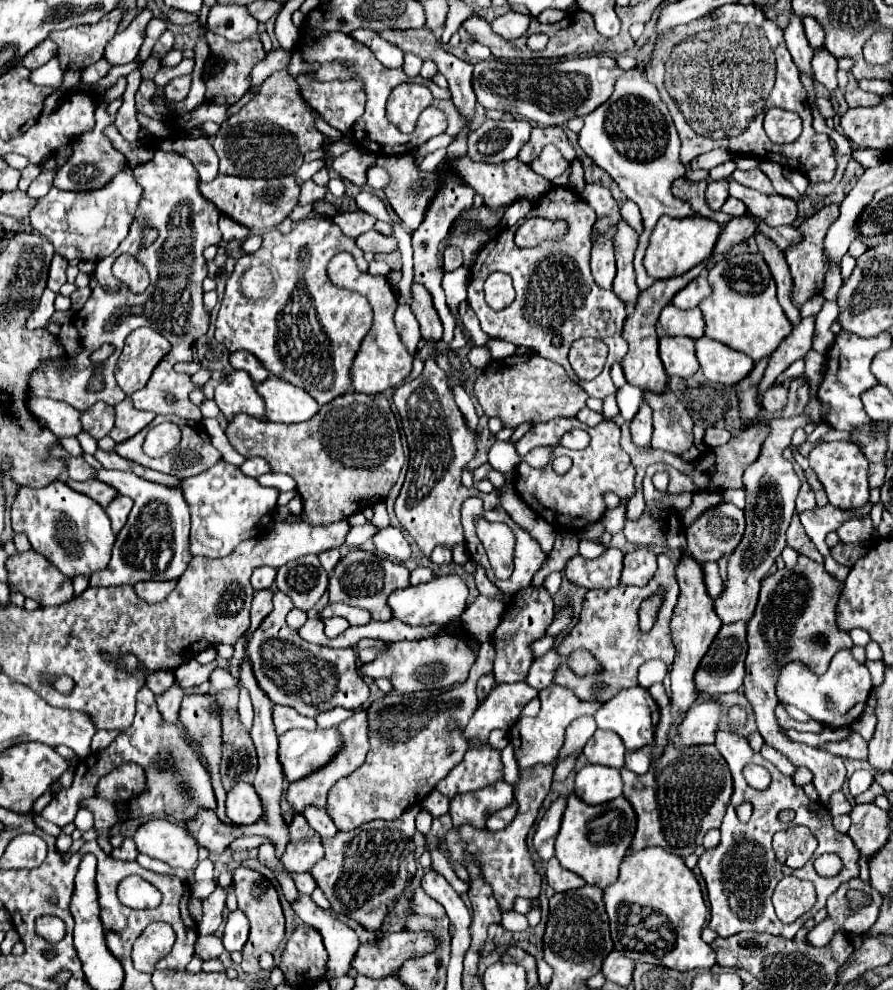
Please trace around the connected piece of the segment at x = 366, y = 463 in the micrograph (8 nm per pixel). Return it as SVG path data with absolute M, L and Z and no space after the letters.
M350 391L334 399L330 405L320 407L320 411L310 421L296 425L258 421L256 417L246 417L242 413L240 417L234 417L234 421L228 423L226 437L242 455L264 457L272 465L274 473L288 473L290 477L294 477L300 497L304 501L304 511L300 519L308 519L312 525L328 525L340 519L348 519L352 515L352 503L360 509L376 505L394 487L404 465L398 423L388 399L382 393L366 395Z

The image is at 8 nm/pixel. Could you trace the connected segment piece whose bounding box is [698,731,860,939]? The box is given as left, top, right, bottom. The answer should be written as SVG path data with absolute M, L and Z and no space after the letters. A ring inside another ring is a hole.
M718 731L716 733L716 741L714 741L716 749L722 753L722 757L726 759L730 771L732 771L732 779L734 779L734 793L732 793L732 801L728 805L728 811L724 815L724 821L720 825L720 833L722 833L722 841L716 849L708 849L700 861L698 867L702 871L702 877L706 881L706 889L708 889L708 899L710 899L710 913L712 919L708 923L710 929L714 929L718 933L718 937L732 937L740 931L758 931L758 933L772 933L772 935L782 935L786 939L794 939L794 935L804 927L804 921L796 921L794 925L786 925L782 923L772 907L772 891L776 887L776 883L786 877L786 875L796 875L800 879L810 879L816 885L816 893L818 893L818 905L806 913L808 919L812 919L822 907L826 907L826 899L842 885L848 883L850 879L860 875L860 865L858 865L858 849L854 847L852 839L844 833L838 833L832 825L832 815L826 807L820 807L820 803L808 799L802 791L802 787L798 787L792 777L782 775L770 761L766 761L760 753L754 753L752 747L748 745L746 737L732 733L732 731ZM750 763L762 765L770 771L772 775L772 783L768 785L768 789L760 791L754 789L746 783L742 769ZM744 801L752 803L754 811L748 823L742 823L736 817L736 807L742 805ZM782 809L792 809L796 813L794 821L790 825L806 825L816 841L818 841L818 849L814 851L812 859L802 867L802 869L790 869L784 867L774 851L772 851L772 835L780 829L786 829L788 825L780 823L778 813ZM822 853L836 853L840 855L844 869L840 871L838 877L826 879L826 877L818 877L818 873L814 871L812 863L816 857L820 857Z

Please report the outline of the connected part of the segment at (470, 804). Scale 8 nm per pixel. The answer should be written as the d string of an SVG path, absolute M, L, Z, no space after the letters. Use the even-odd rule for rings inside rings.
M496 781L484 789L456 795L450 805L450 815L454 825L470 821L470 825L486 827L486 815L510 805L514 801L514 787L506 781Z

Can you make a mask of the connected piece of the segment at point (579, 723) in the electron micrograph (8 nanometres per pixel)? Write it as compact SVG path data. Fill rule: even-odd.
M578 717L568 729L566 729L566 741L562 747L562 753L558 757L558 761L562 761L564 757L582 751L582 747L586 745L586 741L594 735L596 731L596 721L594 717Z

